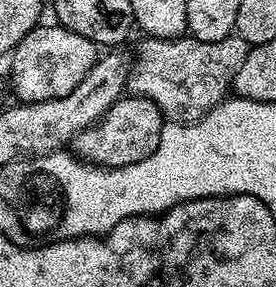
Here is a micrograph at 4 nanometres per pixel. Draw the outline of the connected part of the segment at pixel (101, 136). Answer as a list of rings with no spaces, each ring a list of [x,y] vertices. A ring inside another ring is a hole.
[[[124,95],[107,114],[88,127],[84,133],[78,133],[73,142],[73,152],[80,161],[90,161],[92,165],[103,165],[106,169],[125,167],[129,163],[141,163],[141,159],[149,159],[153,151],[157,151],[157,143],[161,143],[161,131],[165,124],[163,113],[149,99],[134,95]]]

